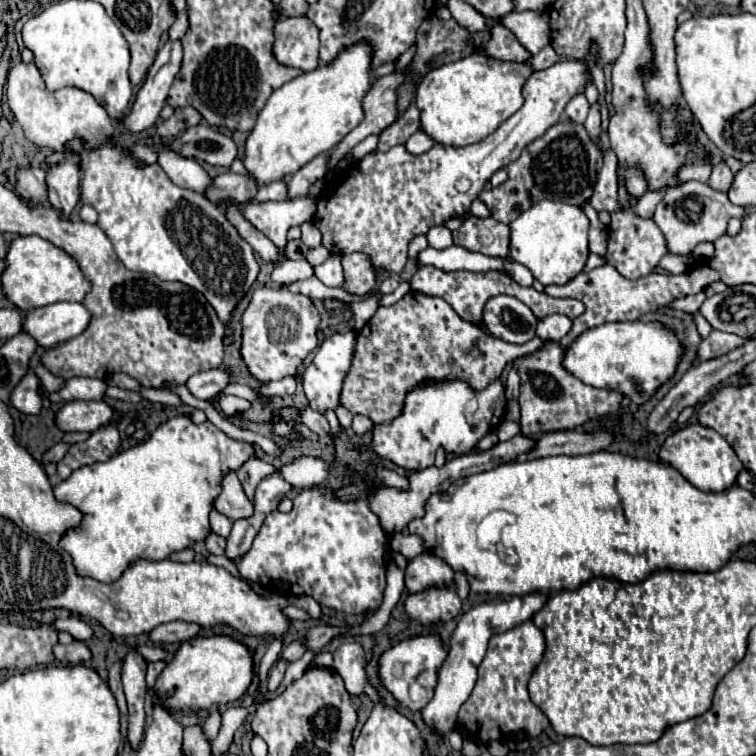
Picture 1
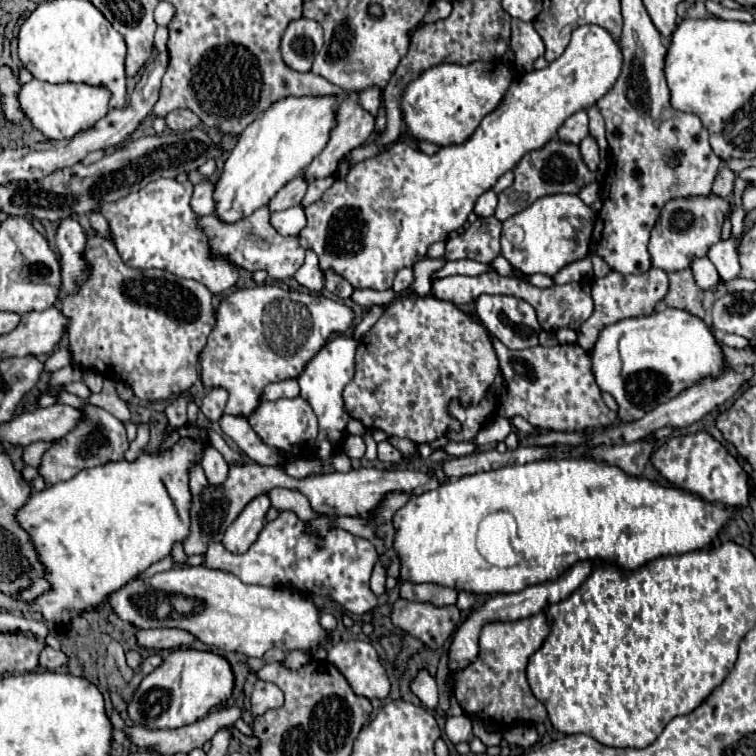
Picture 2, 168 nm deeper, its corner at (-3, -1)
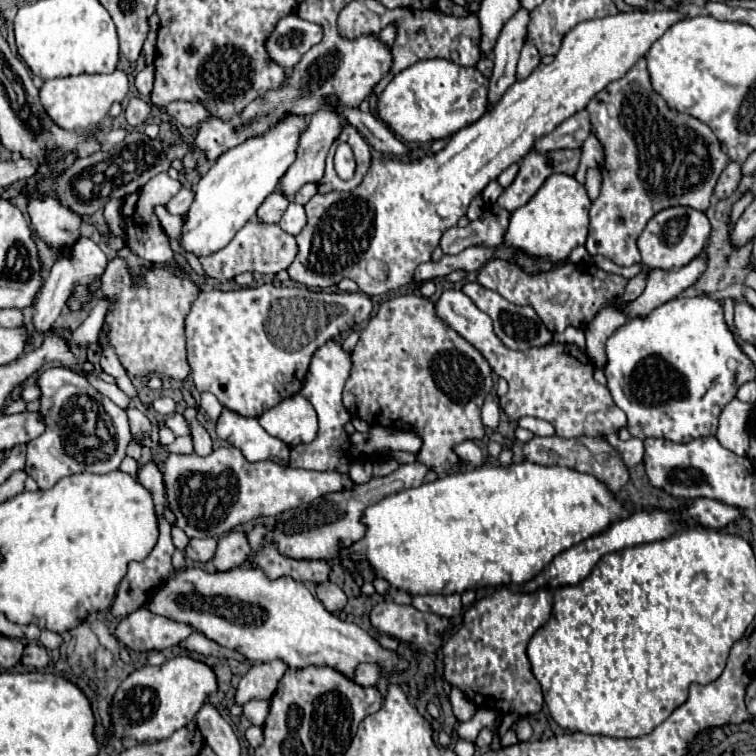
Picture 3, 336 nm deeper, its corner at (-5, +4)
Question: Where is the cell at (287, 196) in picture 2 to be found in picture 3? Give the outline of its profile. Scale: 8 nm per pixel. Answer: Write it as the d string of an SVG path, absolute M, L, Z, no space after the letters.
M273 192L269 194L269 198L265 198L265 202L257 208L257 222L269 222L269 224L277 224L283 216L283 212L287 210L289 206L289 200L279 194L279 192Z

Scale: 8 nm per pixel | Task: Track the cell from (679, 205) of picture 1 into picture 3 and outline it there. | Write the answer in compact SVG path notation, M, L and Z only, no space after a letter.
M675 206L661 210L651 218L651 222L645 226L637 240L637 248L641 252L641 264L649 270L661 268L661 270L673 270L681 268L687 262L691 262L701 250L705 248L711 234L711 224L703 212L697 212L687 206Z

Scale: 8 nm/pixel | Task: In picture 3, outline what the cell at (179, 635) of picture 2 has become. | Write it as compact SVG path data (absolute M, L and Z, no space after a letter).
M139 608L117 624L115 638L129 650L151 652L177 646L191 632L193 628L189 624L173 622L171 618L153 614L147 608Z

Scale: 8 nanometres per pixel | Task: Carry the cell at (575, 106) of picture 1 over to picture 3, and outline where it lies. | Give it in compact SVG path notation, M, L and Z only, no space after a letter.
M579 110L565 122L561 122L553 132L539 138L533 146L535 152L551 152L551 150L563 150L563 148L581 148L585 138L591 134L589 126L589 114L587 110Z

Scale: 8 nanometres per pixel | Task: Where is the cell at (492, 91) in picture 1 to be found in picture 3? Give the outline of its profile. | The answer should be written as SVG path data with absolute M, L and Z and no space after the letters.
M423 60L399 72L377 96L377 118L407 142L433 142L477 122L487 112L489 80L477 68L463 68L449 60Z

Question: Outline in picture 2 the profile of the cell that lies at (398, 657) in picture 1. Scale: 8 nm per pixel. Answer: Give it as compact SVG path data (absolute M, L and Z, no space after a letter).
M421 669L415 675L415 679L411 681L411 691L421 699L421 703L427 709L435 709L435 705L438 703L437 681L427 669Z

